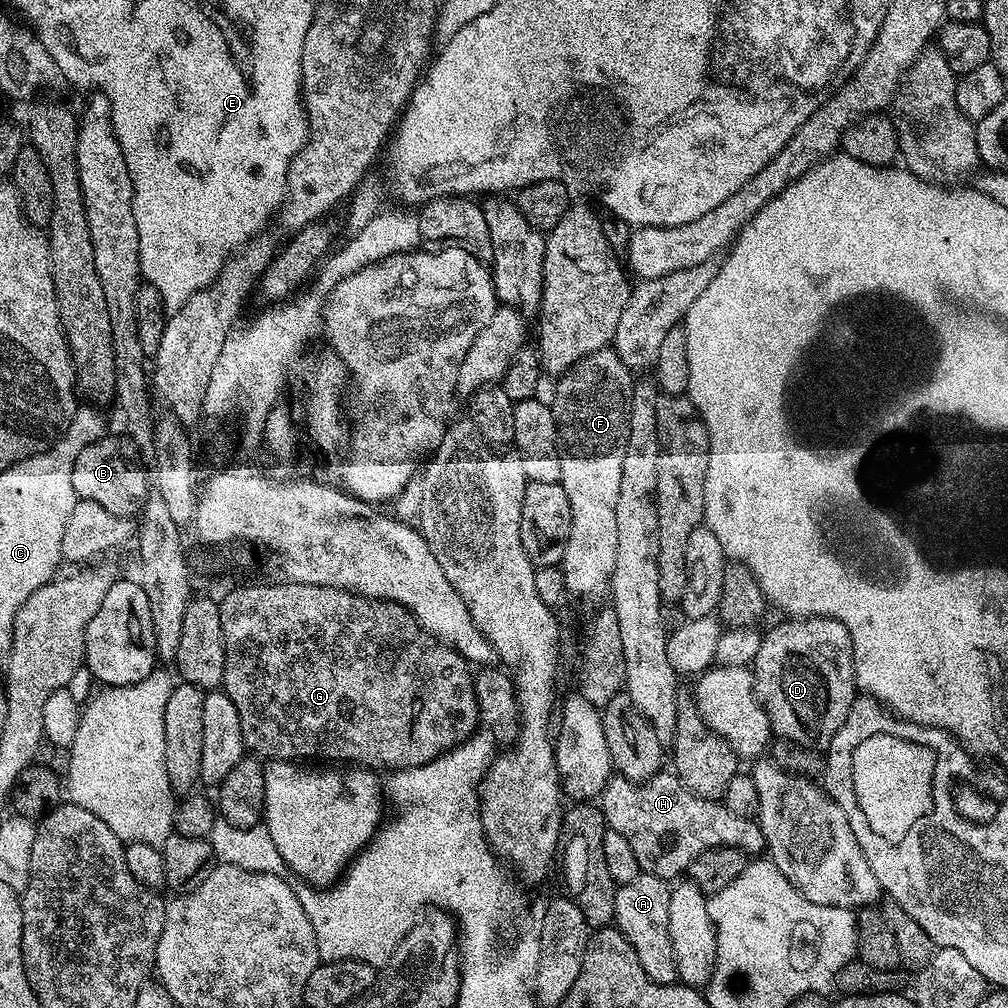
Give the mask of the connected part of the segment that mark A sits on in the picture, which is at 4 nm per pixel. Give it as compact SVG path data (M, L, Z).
M641 874L634 882L619 885L614 898L615 927L634 946L634 954L638 954L638 962L642 962L642 970L648 977L659 984L675 984L676 963L674 962L674 946L670 942L670 884L669 881Z

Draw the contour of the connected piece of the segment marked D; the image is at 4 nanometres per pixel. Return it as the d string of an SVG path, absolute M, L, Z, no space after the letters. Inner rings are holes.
M829 616L784 618L781 624L774 625L768 633L765 631L761 635L758 654L750 667L756 696L770 718L773 733L779 739L789 740L798 746L827 749L834 734L838 734L842 722L846 722L846 714L850 714L850 706L858 695L852 661L852 639L846 626Z

